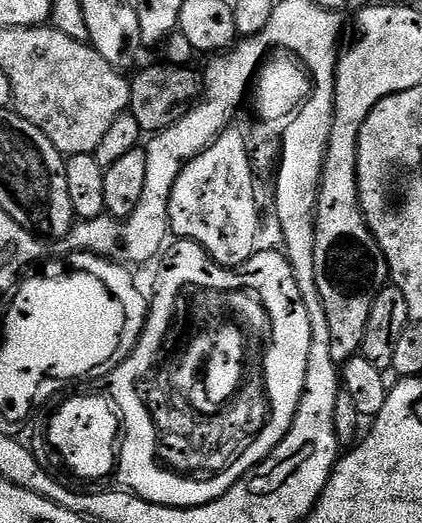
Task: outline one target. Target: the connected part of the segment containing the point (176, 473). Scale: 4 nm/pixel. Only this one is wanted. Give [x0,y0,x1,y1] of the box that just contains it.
[114,239,315,507]

